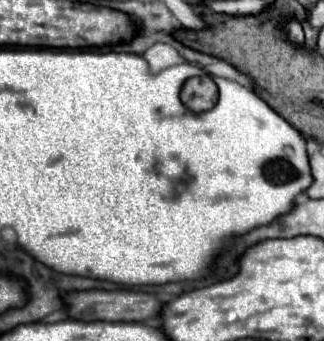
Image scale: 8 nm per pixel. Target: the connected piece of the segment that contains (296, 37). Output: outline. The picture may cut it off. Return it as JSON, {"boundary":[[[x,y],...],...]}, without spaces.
{"boundary":[[[289,20],[289,22],[285,22],[285,24],[283,24],[283,28],[287,30],[289,40],[291,40],[295,46],[303,46],[305,36],[303,36],[303,28],[301,28],[301,24],[299,24],[297,20]]]}

